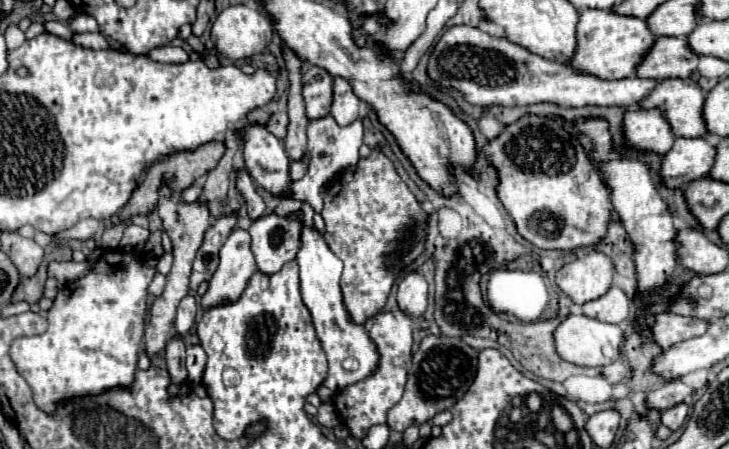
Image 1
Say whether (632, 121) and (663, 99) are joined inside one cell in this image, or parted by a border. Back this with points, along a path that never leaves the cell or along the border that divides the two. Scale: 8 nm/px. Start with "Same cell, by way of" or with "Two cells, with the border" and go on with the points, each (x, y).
Two cells, with the border (638, 106), (647, 110), (658, 108), (664, 114), (665, 120), (669, 123), (676, 137)

